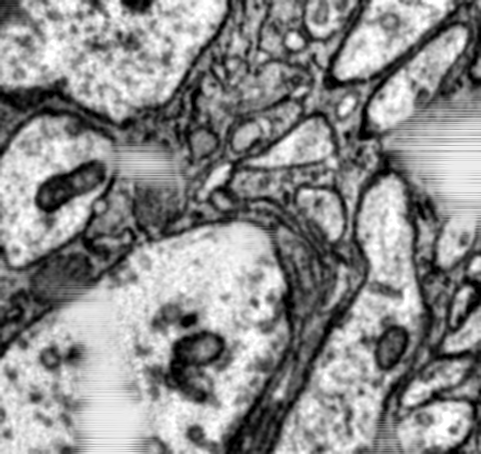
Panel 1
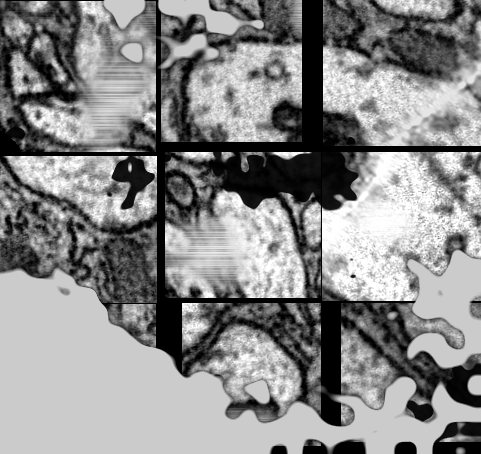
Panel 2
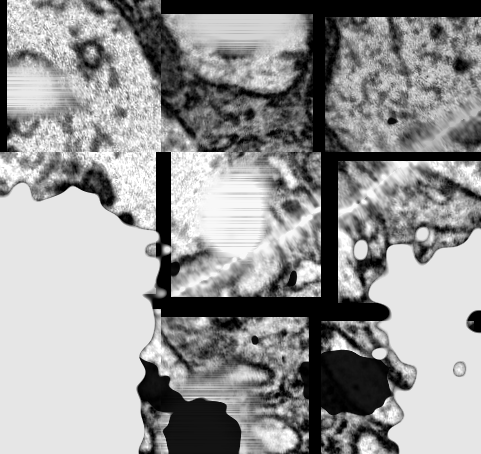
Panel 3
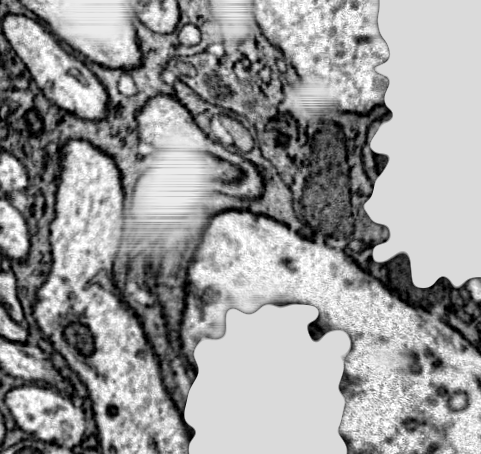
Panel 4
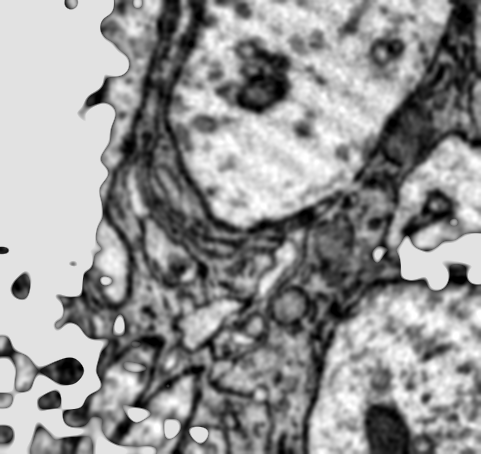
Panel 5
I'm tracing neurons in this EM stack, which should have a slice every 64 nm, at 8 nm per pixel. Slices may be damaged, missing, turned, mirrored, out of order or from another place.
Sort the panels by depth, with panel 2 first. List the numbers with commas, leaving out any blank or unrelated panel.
2, 4, 1, 5, 3

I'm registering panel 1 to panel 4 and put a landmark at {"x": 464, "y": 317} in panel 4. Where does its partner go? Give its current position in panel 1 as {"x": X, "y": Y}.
{"x": 17, "y": 313}

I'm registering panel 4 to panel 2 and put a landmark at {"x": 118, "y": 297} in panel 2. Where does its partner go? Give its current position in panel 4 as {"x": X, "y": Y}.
{"x": 307, "y": 166}

